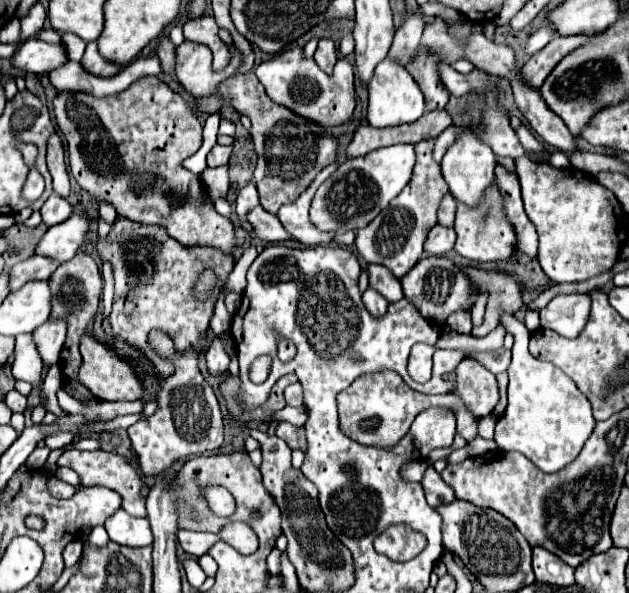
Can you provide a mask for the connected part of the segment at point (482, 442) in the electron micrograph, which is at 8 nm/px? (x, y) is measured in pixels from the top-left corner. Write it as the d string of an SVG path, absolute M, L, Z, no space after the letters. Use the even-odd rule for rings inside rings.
M474 437L474 439L468 443L468 447L470 447L470 455L482 455L482 453L486 453L486 451L492 451L492 449L496 447L496 441L486 441L486 439L482 439L482 437Z

